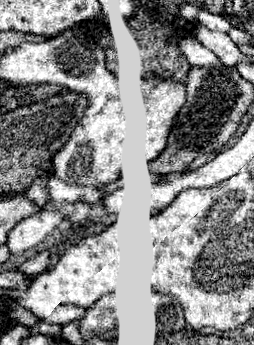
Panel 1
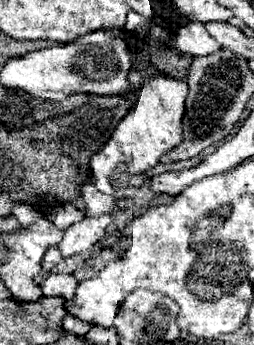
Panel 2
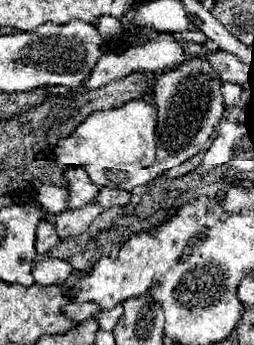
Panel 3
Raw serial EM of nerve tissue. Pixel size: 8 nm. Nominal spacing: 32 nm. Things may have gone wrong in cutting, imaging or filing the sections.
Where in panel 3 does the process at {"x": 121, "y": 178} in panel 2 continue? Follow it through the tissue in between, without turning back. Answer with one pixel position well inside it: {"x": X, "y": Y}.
{"x": 118, "y": 143}

